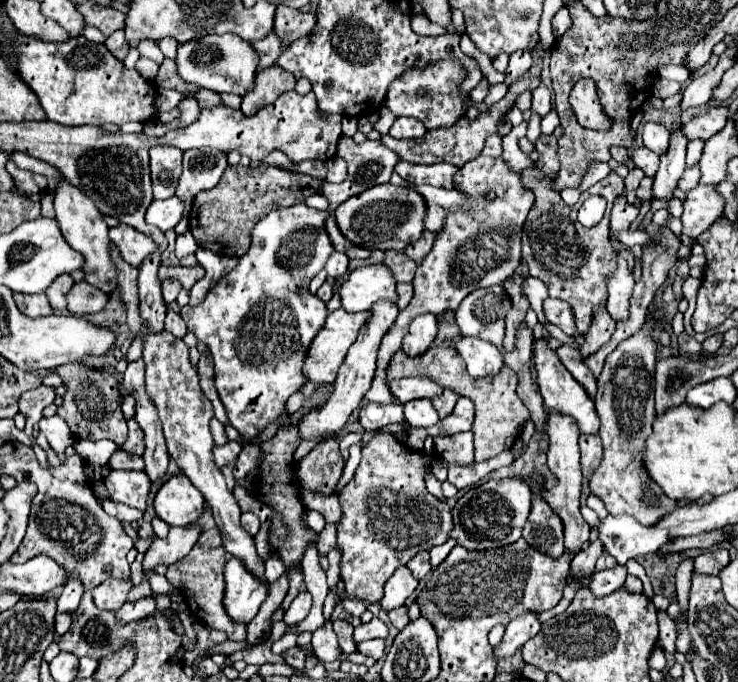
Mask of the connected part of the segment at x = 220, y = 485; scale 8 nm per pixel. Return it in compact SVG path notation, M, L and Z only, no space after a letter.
M166 331L158 333L158 335L148 335L144 341L146 341L144 343L146 391L158 407L158 415L164 425L164 437L166 437L170 457L178 463L178 467L192 481L192 485L196 485L198 491L204 493L204 499L210 505L214 521L222 533L222 545L224 545L226 553L240 559L246 565L248 573L252 573L260 581L266 581L264 579L264 559L256 551L254 537L250 537L242 529L240 507L238 507L234 495L226 489L224 477L212 461L214 441L212 441L208 423L214 417L214 411L212 411L210 399L202 393L202 389L198 385L198 373L190 365L186 343Z

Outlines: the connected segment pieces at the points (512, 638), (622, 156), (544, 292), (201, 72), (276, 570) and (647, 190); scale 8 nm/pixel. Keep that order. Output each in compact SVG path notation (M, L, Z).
M524 613L522 617L516 617L514 621L510 621L506 625L506 633L504 639L500 641L500 645L494 649L496 659L508 657L512 653L516 653L528 639L532 639L536 633L540 631L540 621L538 615L534 613Z
M612 147L612 149L610 149L610 153L612 153L612 157L614 157L618 163L626 165L628 169L634 169L634 161L630 159L628 149L624 149L624 147Z
M524 277L524 293L530 301L530 307L538 313L538 321L544 323L544 313L542 313L542 301L548 297L548 289L542 281L538 281L536 277Z
M206 35L202 39L180 45L176 65L180 77L186 83L200 85L216 93L236 93L242 97L254 85L258 55L250 43L238 39L236 35Z
M276 554L265 561L265 578L270 583L275 582L285 570L285 565Z
M644 177L640 187L636 189L636 201L634 201L634 207L640 207L644 201L650 201L652 199L652 183L654 183L654 177Z

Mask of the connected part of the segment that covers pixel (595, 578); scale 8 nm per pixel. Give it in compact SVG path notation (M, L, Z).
M616 565L612 569L604 569L600 573L592 573L588 589L594 597L606 597L614 591L618 591L626 581L626 567Z

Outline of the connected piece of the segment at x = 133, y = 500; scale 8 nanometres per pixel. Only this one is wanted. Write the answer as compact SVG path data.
M110 471L102 481L110 501L124 503L140 511L146 509L150 479L144 471Z

